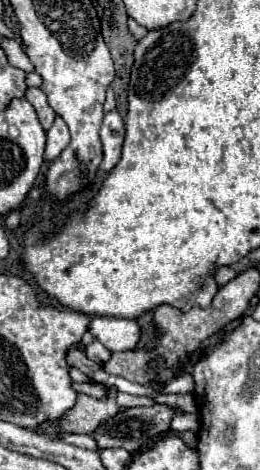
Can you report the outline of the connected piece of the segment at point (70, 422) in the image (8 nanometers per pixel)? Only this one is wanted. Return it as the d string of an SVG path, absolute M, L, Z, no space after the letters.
M108 385L104 387L104 399L94 399L86 393L78 393L76 405L56 421L58 429L68 433L92 433L102 421L114 417L120 411L120 407L116 405L116 389Z

